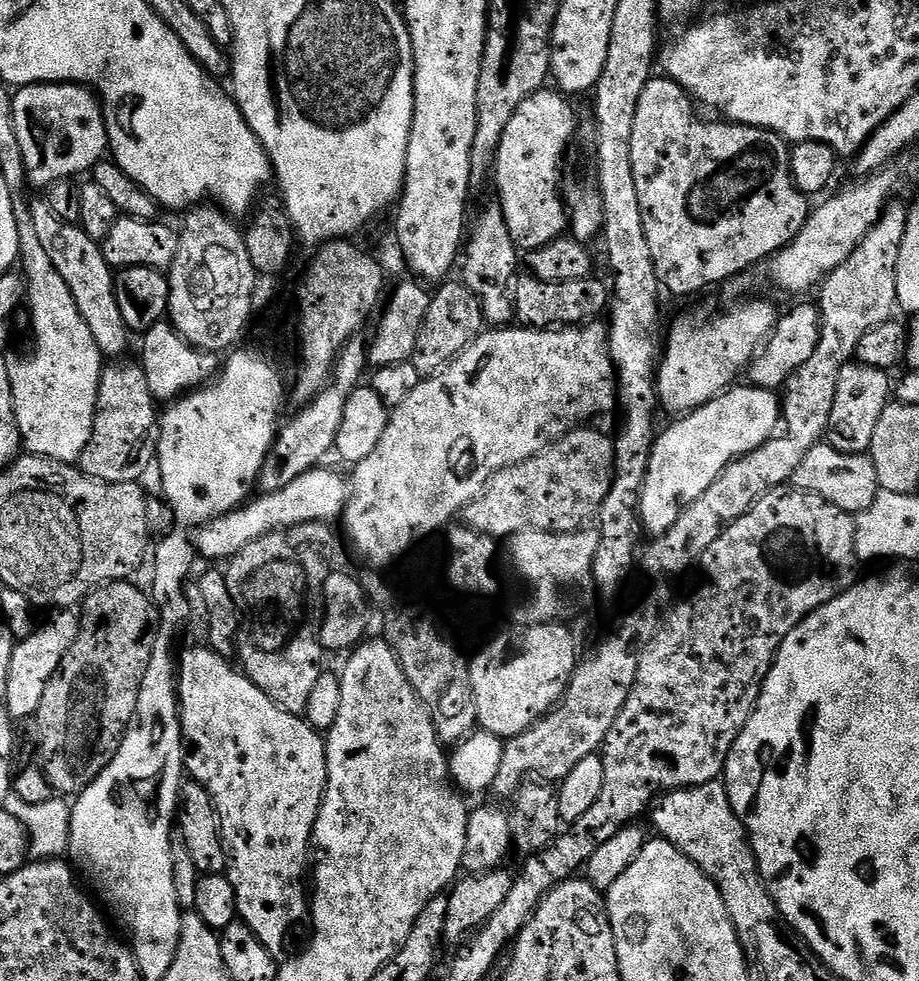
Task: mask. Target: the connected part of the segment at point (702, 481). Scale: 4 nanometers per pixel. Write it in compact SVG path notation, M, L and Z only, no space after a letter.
M733 386L698 410L679 417L657 435L642 490L640 522L649 537L659 538L738 458L758 450L777 435L782 424L782 400L773 389Z

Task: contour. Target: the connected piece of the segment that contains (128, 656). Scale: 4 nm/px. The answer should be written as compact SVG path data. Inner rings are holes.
M117 580L97 588L82 601L79 612L80 624L76 639L64 655L56 677L50 686L46 686L46 694L42 694L40 708L34 717L36 728L40 731L40 748L48 759L43 761L42 767L53 791L64 798L75 798L85 792L96 781L98 774L102 774L102 770L106 770L112 759L120 753L120 744L136 713L142 678L146 678L157 637L149 593L145 589L143 592L135 588L128 580Z

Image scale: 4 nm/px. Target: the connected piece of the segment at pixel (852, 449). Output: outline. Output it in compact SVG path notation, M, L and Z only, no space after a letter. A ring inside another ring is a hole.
M859 362L842 366L842 374L838 374L838 386L834 390L834 410L830 410L827 443L851 456L867 453L871 449L878 418L882 418L882 410L886 410L894 392L893 381L888 381L888 376L885 369L871 368Z

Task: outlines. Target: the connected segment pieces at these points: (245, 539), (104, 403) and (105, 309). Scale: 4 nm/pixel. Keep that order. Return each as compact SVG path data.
M329 466L311 468L302 478L294 478L290 486L277 492L268 492L252 498L243 506L219 516L203 525L195 533L194 548L208 560L231 561L250 542L262 538L271 532L278 532L286 528L293 528L299 524L328 524L332 520L339 521L344 515L344 508L348 505L350 484Z
M124 362L109 363L100 373L92 437L86 442L86 450L82 450L78 467L90 478L107 484L134 484L157 459L160 416L158 401L150 394L150 386L146 386L143 368L136 362L120 363Z
M47 199L31 201L30 211L34 222L34 234L38 234L42 250L46 250L46 255L50 257L50 262L54 262L58 274L62 274L66 286L70 286L70 294L74 294L78 314L82 314L86 326L90 326L90 334L94 334L94 342L101 357L123 357L120 355L128 348L130 333L126 326L126 318L122 318L122 310L118 310L116 277L112 265L106 262L103 247L77 225L59 220L50 210Z

